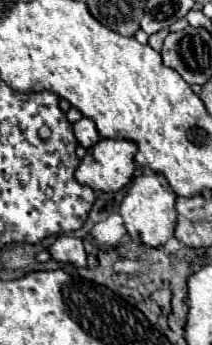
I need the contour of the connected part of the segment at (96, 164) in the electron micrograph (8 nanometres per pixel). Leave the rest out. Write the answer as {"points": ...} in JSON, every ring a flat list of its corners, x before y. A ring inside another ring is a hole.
{"points":[[101,139,87,149,79,167,75,169,75,179,93,191,113,193,129,185,135,171,137,145,125,139]]}

